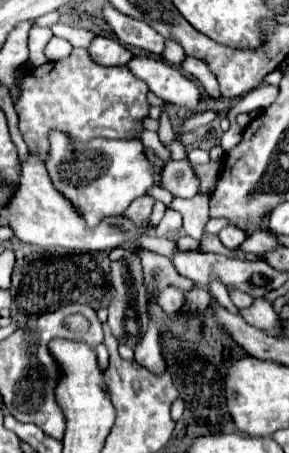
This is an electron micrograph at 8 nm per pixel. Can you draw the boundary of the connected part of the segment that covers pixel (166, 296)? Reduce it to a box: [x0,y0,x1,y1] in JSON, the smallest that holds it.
[160,287,186,317]

